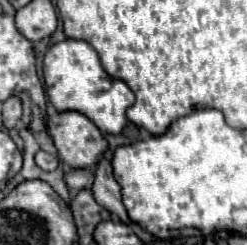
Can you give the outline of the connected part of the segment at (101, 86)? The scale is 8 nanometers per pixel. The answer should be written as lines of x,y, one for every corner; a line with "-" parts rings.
65,39
55,43
43,61
43,75
49,101
57,111
79,111
89,117
99,131
119,135
127,125
125,111
135,103
133,91
121,79
113,79
103,69
97,51
87,41

